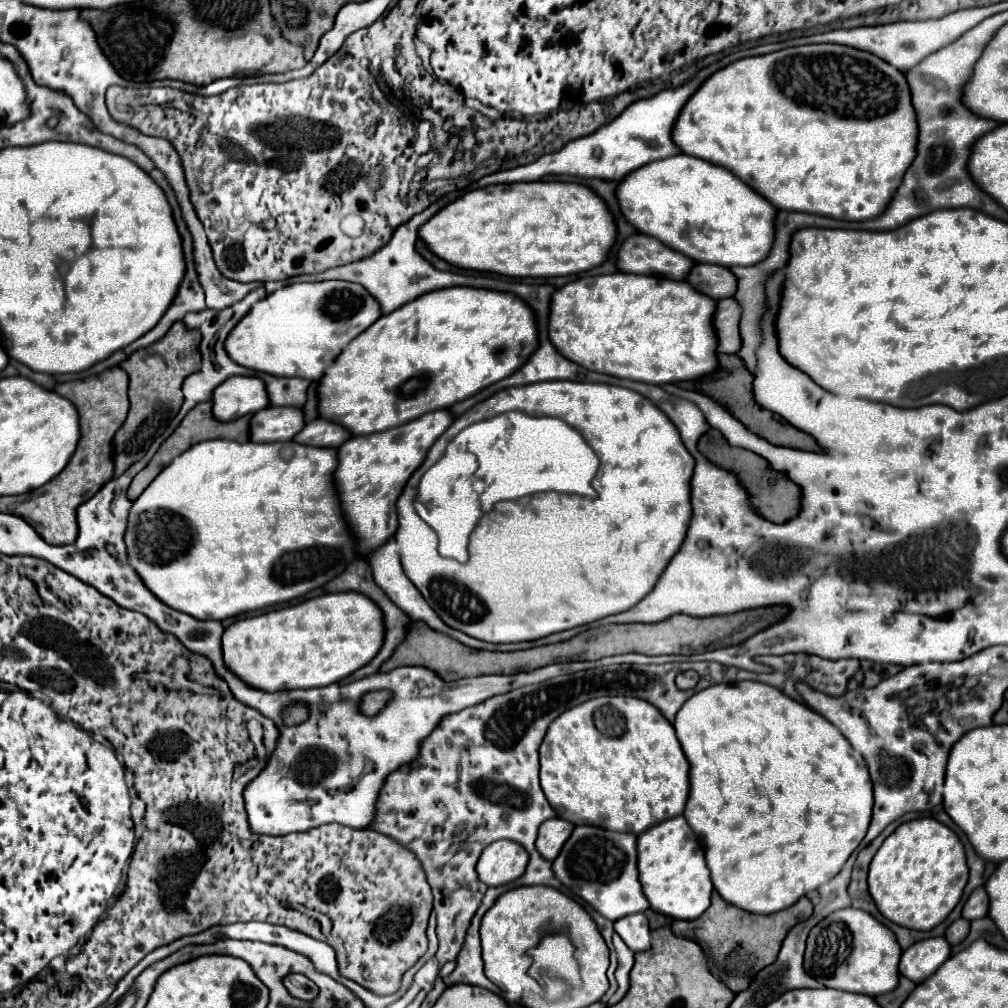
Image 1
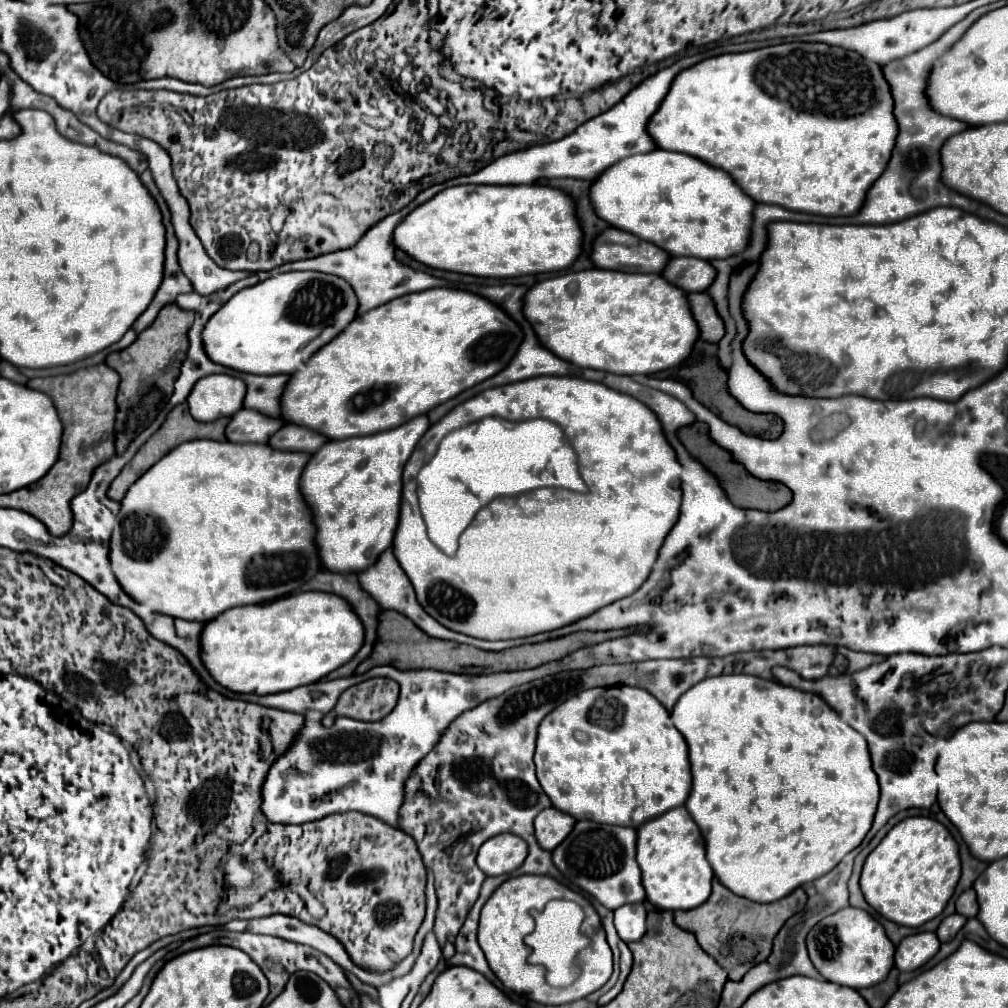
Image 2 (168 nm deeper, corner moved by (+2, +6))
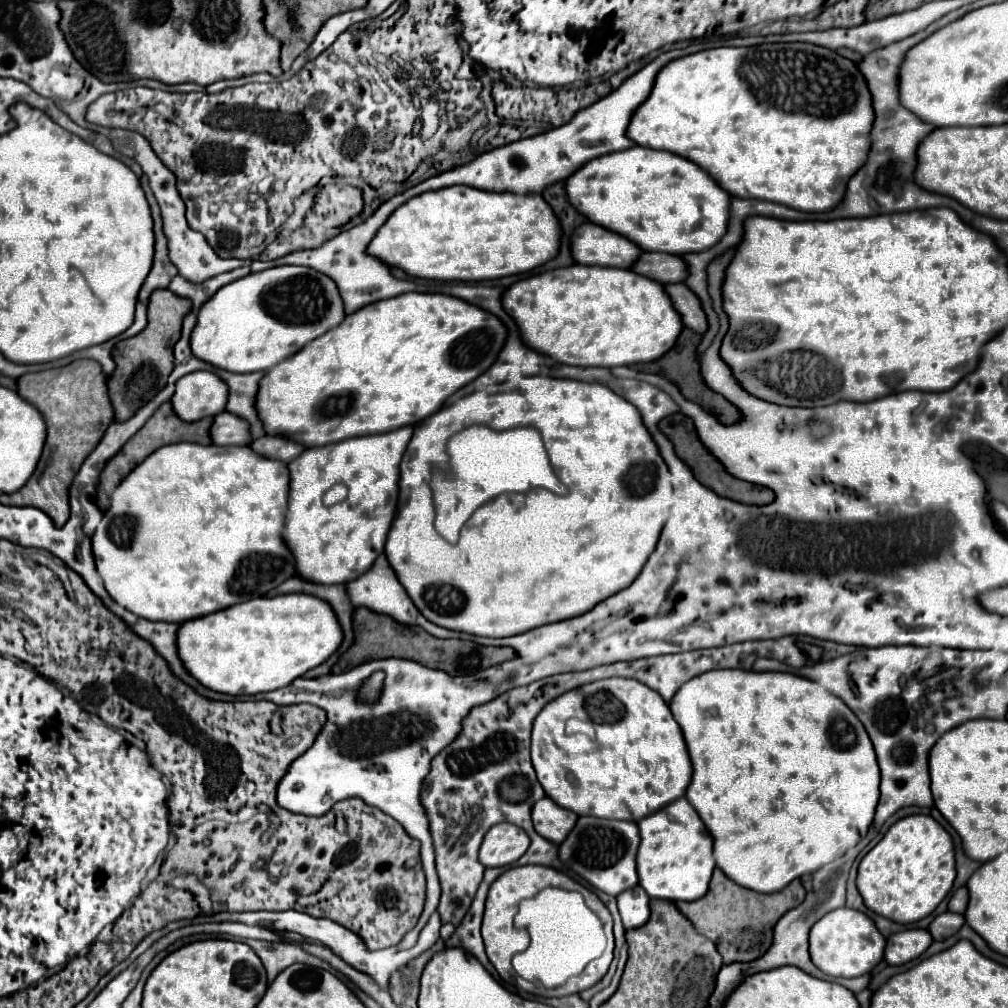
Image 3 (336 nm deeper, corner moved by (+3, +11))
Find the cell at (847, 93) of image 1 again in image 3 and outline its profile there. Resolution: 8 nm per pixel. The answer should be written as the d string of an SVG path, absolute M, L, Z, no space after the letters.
M771 43L771 45L757 45L757 47L717 47L717 49L699 51L699 53L667 63L657 73L649 97L635 109L627 127L627 137L635 141L637 145L677 153L679 157L693 161L705 173L709 171L709 175L717 181L717 185L733 197L765 199L765 201L781 203L799 211L813 213L813 211L829 211L843 199L847 179L863 165L863 159L869 151L871 125L873 125L873 107L869 99L869 89L865 87L865 79L861 79L857 65L853 61L837 55L835 51L809 45L809 43Z

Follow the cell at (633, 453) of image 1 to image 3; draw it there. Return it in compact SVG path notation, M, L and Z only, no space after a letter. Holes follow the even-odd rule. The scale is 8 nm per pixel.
M541 375L505 381L491 385L491 389L475 391L413 427L413 437L401 461L397 515L385 543L385 555L415 607L431 623L481 637L511 637L547 623L577 617L627 587L639 575L659 541L659 533L667 521L671 491L669 469L651 435L645 431L639 411L609 387ZM471 425L489 425L495 431L535 427L543 437L557 479L565 483L569 493L553 495L551 491L535 491L499 495L485 507L479 507L469 523L465 523L459 551L457 545L451 545L435 531L429 481L433 467L445 467L449 463L447 441Z

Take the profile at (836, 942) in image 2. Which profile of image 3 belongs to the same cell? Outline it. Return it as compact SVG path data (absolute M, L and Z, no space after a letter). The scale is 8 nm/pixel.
M841 907L819 919L809 935L809 953L813 963L833 977L859 977L869 973L881 959L885 949L885 937L877 931L873 921L861 911Z

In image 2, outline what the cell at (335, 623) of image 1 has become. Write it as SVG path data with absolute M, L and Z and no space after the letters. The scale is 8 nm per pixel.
M300 592L270 604L238 606L210 620L202 632L202 660L212 678L232 692L270 694L322 680L332 670L350 662L364 644L364 628L358 614L342 596L328 592Z

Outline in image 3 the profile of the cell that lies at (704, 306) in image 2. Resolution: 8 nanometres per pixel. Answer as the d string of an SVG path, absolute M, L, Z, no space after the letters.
M683 283L663 285L663 289L669 295L675 311L681 315L683 325L695 333L703 333L707 329L707 319L705 319L705 313L701 309L697 295Z

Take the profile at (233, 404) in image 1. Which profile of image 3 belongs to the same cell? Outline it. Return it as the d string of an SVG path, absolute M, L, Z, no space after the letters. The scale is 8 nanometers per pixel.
M195 371L181 377L175 383L175 395L171 397L173 411L185 421L199 421L203 417L215 417L225 411L227 385L211 371Z

